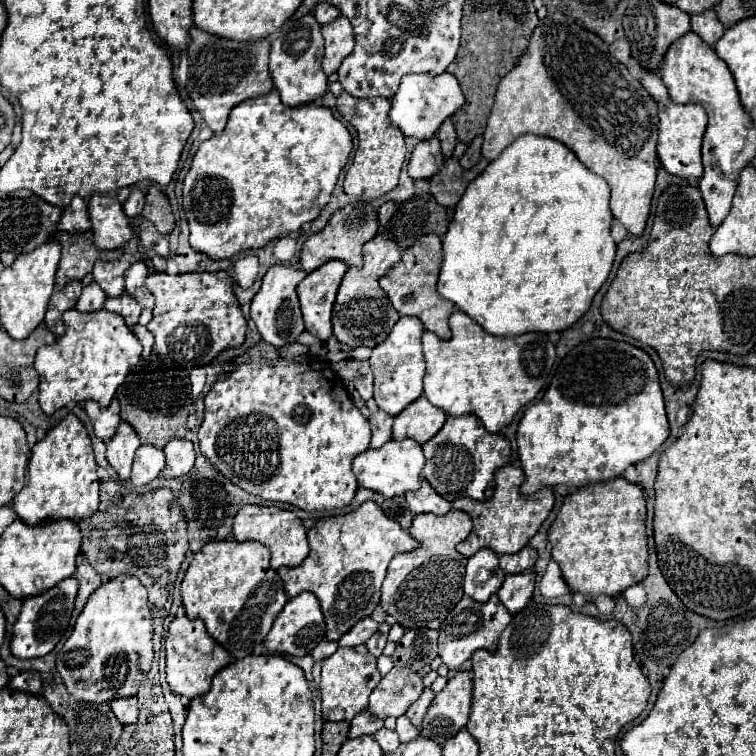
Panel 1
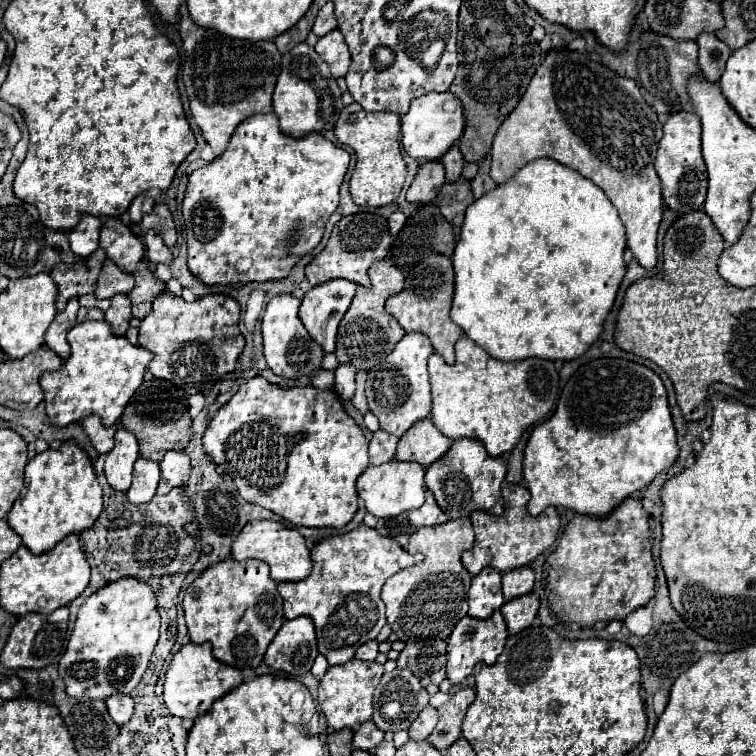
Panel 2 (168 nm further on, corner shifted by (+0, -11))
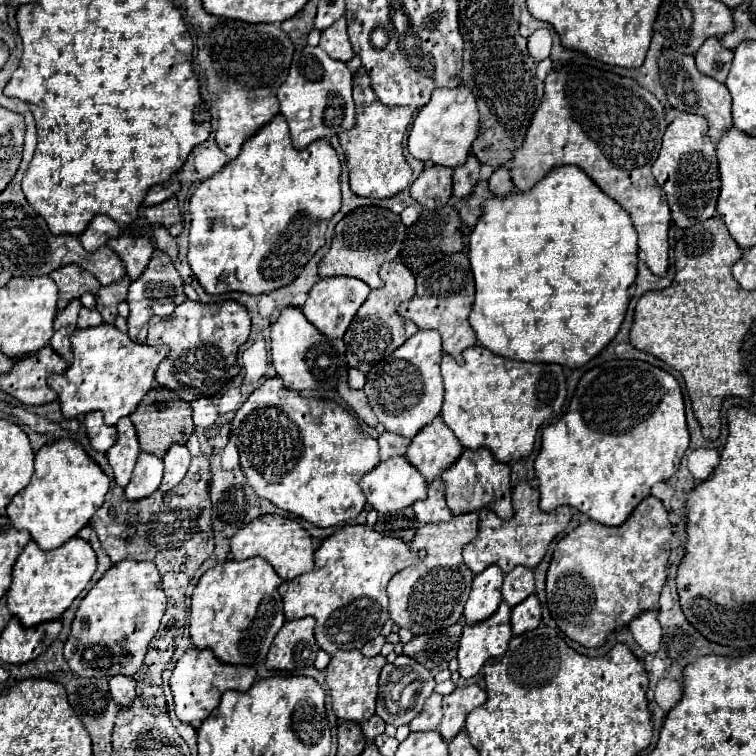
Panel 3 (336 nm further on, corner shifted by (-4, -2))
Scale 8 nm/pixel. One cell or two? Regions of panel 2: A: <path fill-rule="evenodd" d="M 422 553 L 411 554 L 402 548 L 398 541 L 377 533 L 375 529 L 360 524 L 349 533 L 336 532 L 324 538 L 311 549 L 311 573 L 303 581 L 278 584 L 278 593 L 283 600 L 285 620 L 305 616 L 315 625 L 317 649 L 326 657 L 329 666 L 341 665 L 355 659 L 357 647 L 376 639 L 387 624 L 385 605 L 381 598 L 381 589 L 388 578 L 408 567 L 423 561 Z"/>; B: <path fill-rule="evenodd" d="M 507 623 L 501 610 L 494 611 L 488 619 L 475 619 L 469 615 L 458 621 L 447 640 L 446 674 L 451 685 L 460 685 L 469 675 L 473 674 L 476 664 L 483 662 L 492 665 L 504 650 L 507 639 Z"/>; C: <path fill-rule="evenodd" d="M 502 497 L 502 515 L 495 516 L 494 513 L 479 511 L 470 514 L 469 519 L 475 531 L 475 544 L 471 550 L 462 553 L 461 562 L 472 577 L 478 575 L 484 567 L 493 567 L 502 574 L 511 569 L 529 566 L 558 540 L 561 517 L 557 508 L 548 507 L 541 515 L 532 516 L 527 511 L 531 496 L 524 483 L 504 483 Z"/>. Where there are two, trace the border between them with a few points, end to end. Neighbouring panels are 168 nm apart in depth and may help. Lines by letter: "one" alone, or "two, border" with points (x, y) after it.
A: one
B: one
C: one

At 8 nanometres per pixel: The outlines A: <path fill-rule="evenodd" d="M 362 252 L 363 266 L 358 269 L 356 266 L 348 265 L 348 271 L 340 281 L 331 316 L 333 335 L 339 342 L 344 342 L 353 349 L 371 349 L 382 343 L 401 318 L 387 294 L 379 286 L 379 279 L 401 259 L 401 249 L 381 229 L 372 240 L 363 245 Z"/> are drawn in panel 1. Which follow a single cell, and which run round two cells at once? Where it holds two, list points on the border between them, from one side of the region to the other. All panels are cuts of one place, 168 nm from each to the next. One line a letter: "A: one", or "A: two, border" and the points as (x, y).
A: one

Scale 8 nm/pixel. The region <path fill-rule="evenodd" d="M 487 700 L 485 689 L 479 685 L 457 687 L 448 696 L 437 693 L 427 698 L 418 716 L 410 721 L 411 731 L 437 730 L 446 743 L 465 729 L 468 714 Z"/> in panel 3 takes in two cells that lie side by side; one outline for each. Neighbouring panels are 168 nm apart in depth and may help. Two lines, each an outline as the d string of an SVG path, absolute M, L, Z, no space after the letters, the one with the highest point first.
M479 685L457 687L454 692L443 696L443 715L438 726L438 733L446 743L465 729L465 720L468 714L487 700L485 689Z
M437 693L427 698L424 707L418 716L410 721L411 731L434 731L438 729L443 715L443 696Z

